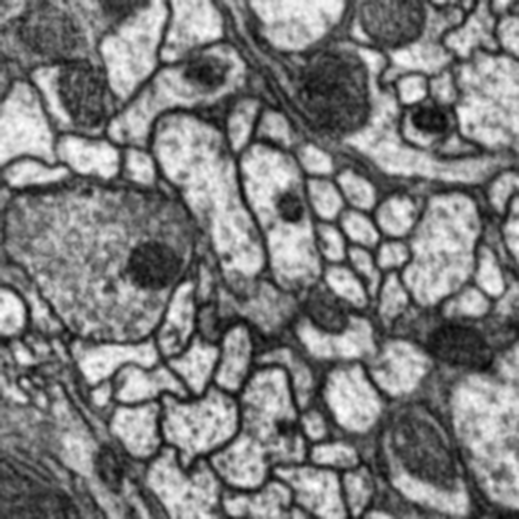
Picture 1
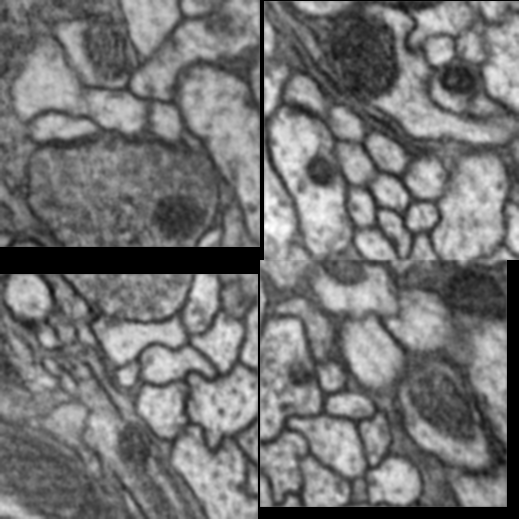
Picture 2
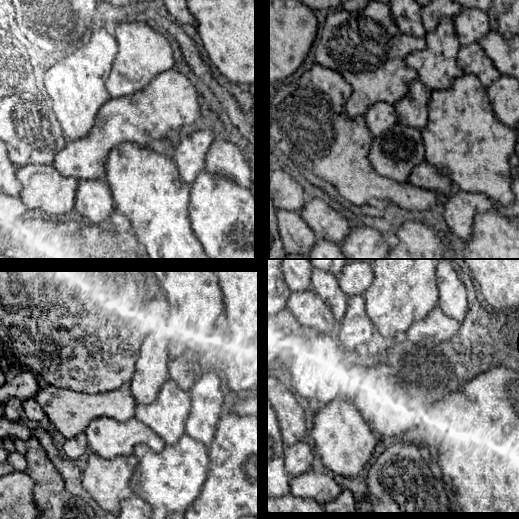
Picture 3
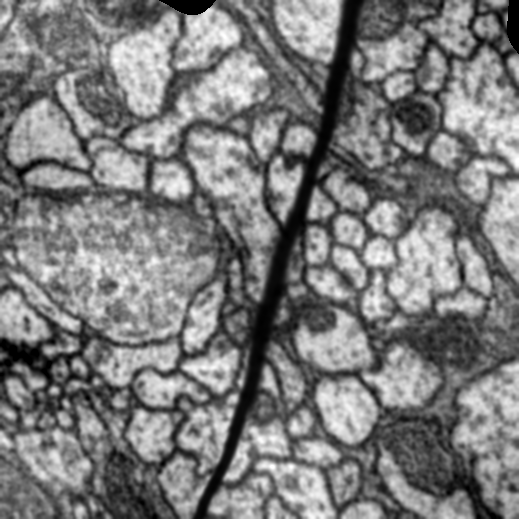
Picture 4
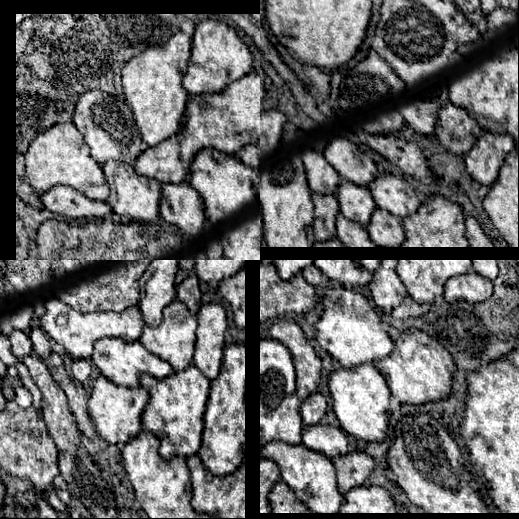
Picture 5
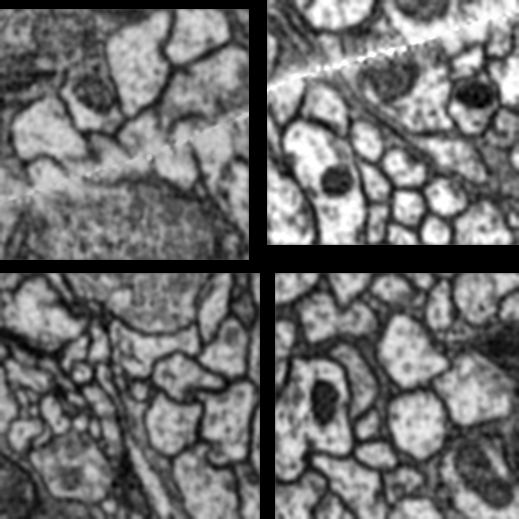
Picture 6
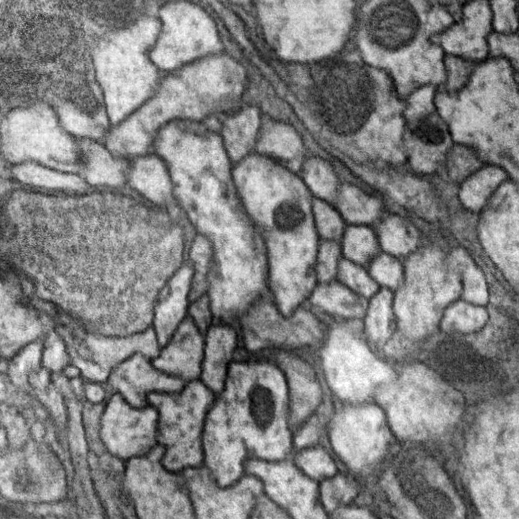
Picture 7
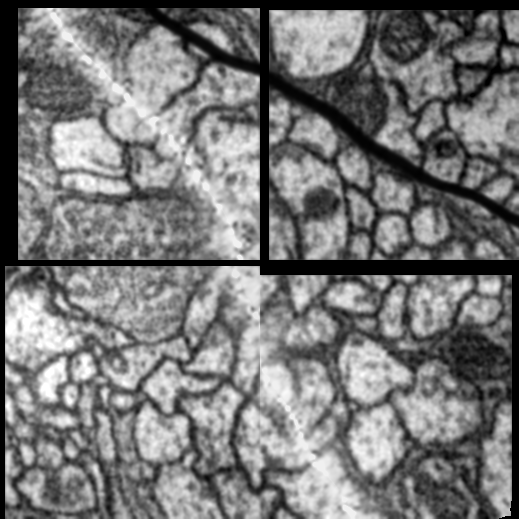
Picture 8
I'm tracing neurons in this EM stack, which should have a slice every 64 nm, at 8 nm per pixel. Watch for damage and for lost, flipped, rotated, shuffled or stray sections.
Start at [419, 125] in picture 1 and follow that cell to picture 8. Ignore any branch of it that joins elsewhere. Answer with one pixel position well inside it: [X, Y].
[445, 159]

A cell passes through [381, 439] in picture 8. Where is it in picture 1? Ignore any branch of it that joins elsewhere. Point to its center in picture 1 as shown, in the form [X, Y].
[354, 404]

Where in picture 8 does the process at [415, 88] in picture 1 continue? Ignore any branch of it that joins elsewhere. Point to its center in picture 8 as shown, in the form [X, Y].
[431, 118]

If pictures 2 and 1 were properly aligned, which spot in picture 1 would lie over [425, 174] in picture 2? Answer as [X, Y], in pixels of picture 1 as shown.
[397, 213]

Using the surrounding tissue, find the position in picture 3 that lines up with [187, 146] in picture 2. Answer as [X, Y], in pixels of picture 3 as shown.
[110, 224]

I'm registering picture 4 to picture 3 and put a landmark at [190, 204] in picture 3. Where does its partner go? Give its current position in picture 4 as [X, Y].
[265, 183]

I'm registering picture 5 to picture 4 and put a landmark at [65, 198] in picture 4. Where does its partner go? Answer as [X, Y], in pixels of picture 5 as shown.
[81, 225]

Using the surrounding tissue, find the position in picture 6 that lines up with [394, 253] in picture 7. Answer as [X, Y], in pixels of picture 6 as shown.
[444, 218]

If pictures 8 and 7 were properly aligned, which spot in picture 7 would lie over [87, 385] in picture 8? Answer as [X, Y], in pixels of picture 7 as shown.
[59, 375]

